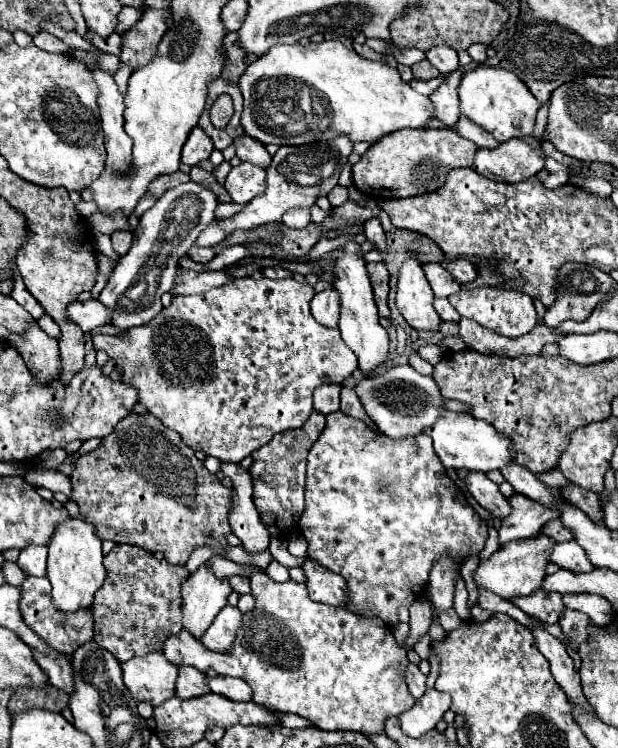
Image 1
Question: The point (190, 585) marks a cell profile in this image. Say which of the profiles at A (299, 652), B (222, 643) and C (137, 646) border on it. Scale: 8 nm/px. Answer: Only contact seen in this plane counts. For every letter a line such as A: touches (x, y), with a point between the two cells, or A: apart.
A: touches (191, 634)
B: touches (212, 621)
C: touches (181, 600)

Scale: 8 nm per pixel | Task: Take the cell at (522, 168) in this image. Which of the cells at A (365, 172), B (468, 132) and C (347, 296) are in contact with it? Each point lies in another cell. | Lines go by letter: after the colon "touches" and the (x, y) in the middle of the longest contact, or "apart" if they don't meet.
A: touches (474, 157)
B: touches (488, 148)
C: apart

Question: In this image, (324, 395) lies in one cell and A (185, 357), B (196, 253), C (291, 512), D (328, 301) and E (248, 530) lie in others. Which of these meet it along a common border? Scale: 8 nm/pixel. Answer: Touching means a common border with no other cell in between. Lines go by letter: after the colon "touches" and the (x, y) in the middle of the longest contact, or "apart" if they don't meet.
A: touches (321, 385)
B: apart
C: touches (319, 412)
D: apart
E: apart

